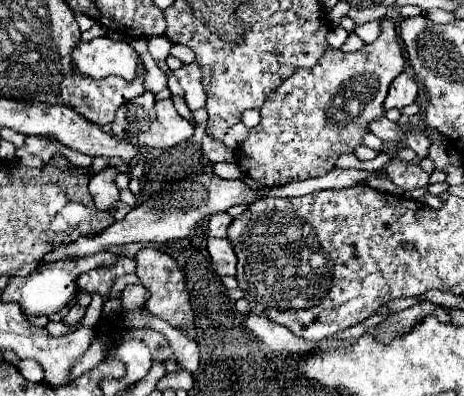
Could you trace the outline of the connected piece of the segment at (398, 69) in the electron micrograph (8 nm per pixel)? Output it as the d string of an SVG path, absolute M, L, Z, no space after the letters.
M390 17L382 19L382 35L372 45L364 45L356 53L344 53L340 49L328 49L316 67L298 69L290 79L286 79L260 109L262 121L250 129L248 139L238 149L238 167L244 175L252 177L260 185L270 183L290 183L312 177L322 177L336 167L336 161L344 153L354 153L362 145L368 125L374 119L384 117L384 99L388 87L396 75L404 71L402 49L396 37L394 21Z

